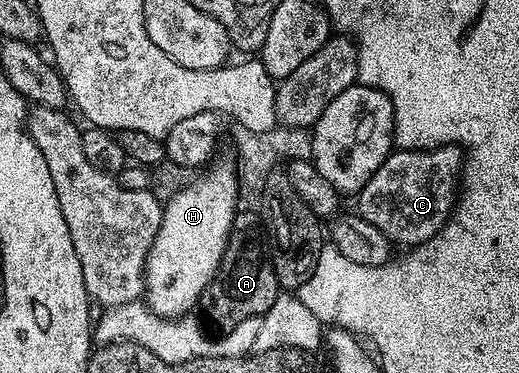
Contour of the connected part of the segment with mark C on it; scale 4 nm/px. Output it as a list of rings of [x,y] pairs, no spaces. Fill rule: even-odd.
[[[456,144],[434,146],[432,150],[394,149],[356,195],[356,213],[367,220],[367,224],[375,224],[375,228],[398,247],[412,248],[431,240],[453,213],[458,171],[462,166],[463,151]],[[453,170],[457,170],[457,174]]]

